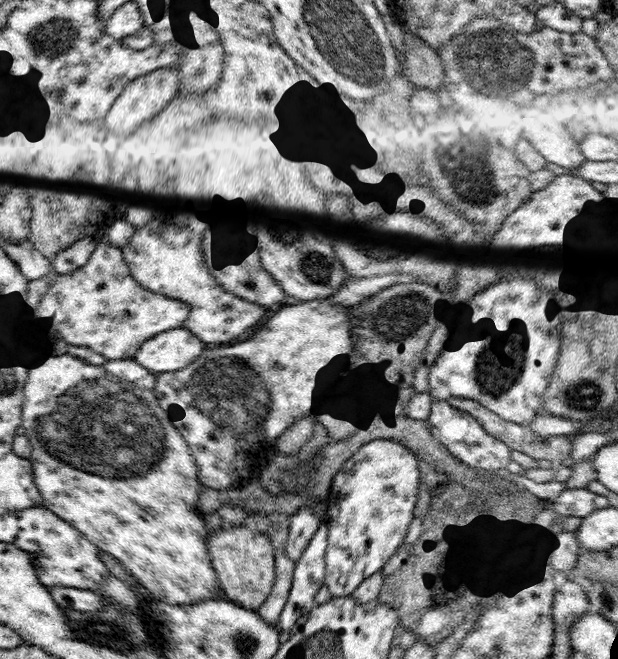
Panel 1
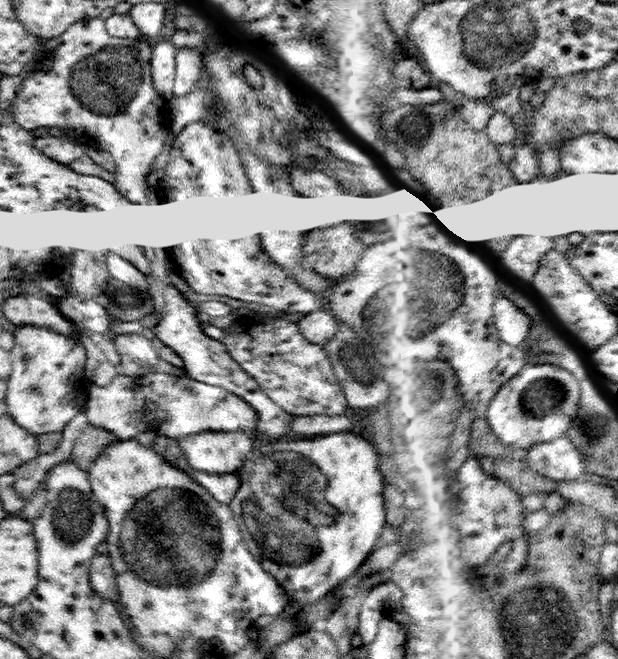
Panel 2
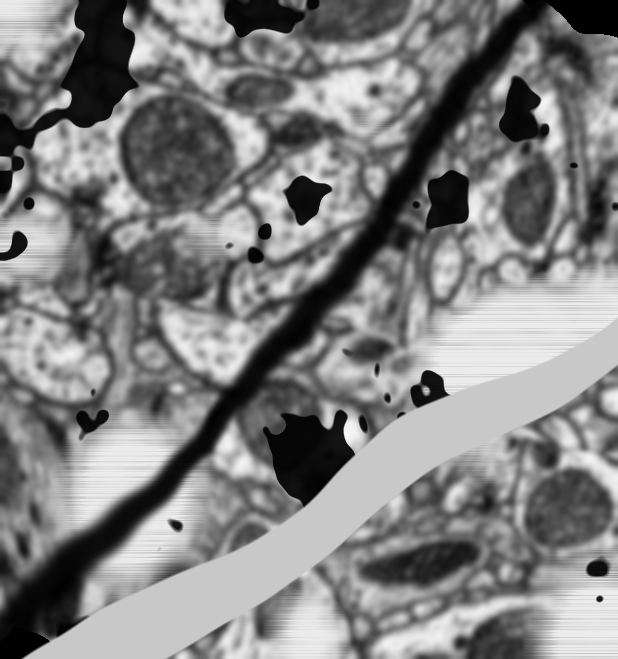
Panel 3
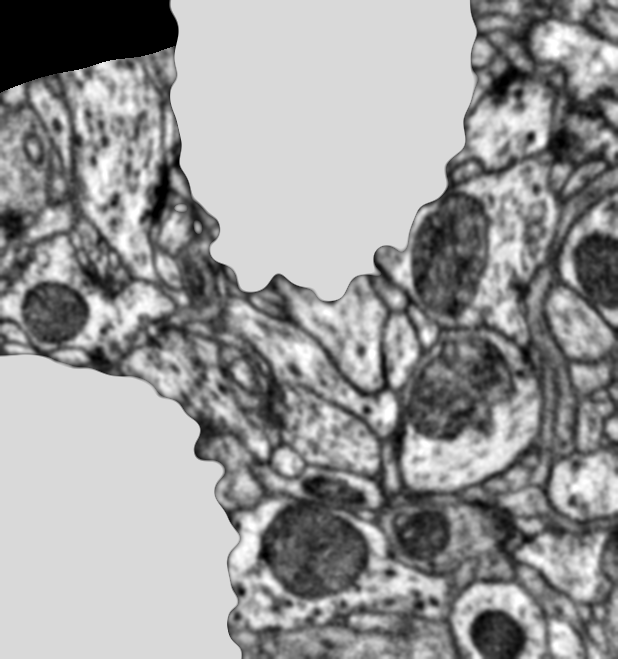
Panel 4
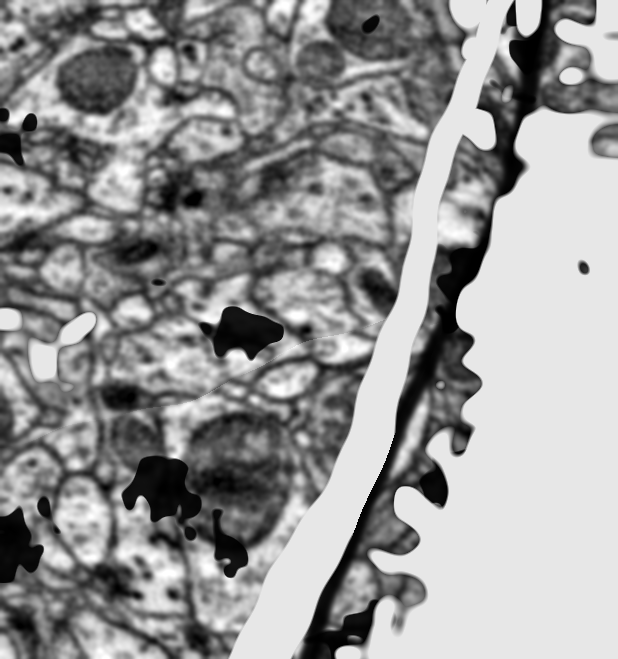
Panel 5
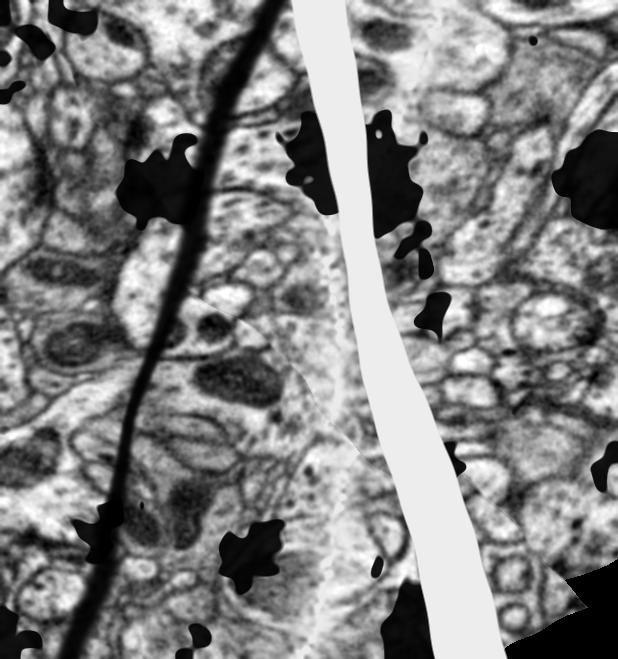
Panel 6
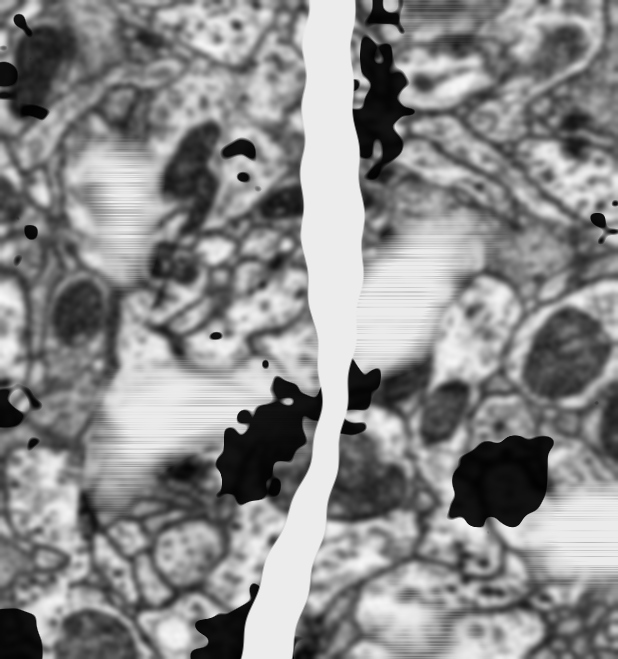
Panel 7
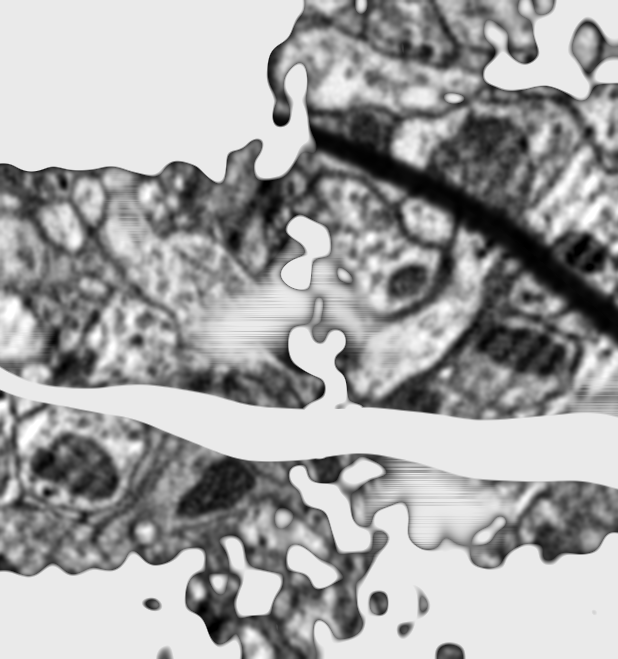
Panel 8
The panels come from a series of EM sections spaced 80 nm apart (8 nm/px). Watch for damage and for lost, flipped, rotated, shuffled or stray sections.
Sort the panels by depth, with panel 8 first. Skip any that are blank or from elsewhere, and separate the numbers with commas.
8, 6, 7, 1, 3, 5, 4, 2

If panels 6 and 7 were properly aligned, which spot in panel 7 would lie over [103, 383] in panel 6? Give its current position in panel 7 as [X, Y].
[86, 252]

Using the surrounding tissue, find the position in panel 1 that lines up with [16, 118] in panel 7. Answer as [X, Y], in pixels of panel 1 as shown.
[491, 208]

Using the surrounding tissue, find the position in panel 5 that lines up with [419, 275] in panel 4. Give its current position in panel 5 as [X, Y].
[234, 422]

